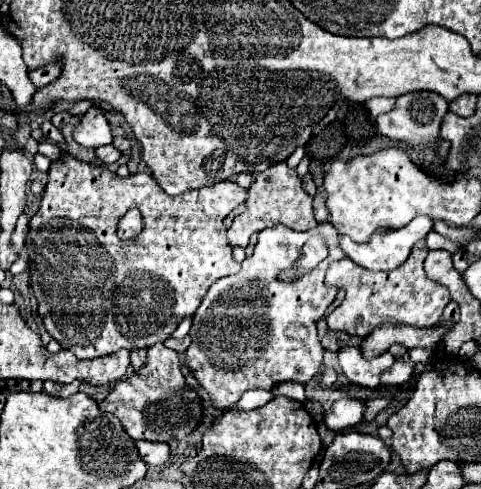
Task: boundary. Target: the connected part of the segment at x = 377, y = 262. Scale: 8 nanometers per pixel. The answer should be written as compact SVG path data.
M414 218L400 230L378 230L368 244L356 244L348 236L340 236L340 246L358 266L368 270L396 270L412 252L412 246L426 238L434 228L430 218Z

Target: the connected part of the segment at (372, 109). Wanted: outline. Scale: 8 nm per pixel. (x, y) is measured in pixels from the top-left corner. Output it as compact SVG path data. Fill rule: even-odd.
M372 98L372 100L366 102L366 108L368 108L370 116L376 118L378 114L382 114L386 110L392 110L394 102L396 102L396 98Z

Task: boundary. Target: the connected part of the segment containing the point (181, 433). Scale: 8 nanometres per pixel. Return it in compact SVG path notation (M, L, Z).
M156 344L148 348L148 356L140 370L126 380L120 380L114 390L100 402L102 412L114 414L130 438L168 442L170 438L186 438L202 422L202 398L190 390L182 374L182 358L178 352Z

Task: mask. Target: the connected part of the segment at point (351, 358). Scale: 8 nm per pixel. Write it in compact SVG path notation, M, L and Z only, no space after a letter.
M344 346L338 354L342 372L348 376L352 384L366 386L366 388L378 388L380 386L380 376L390 370L394 364L394 358L390 352L374 358L374 360L364 360L360 350L356 346Z

